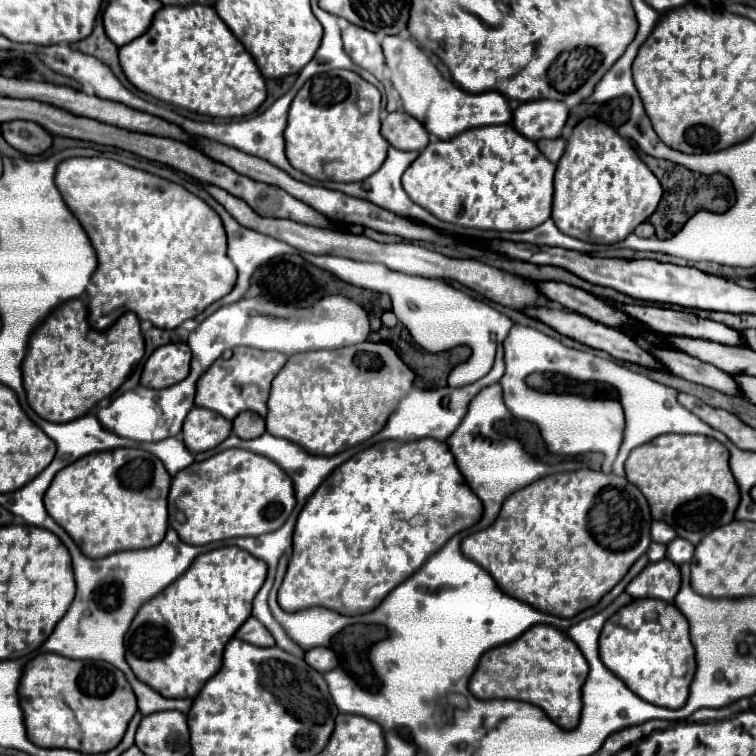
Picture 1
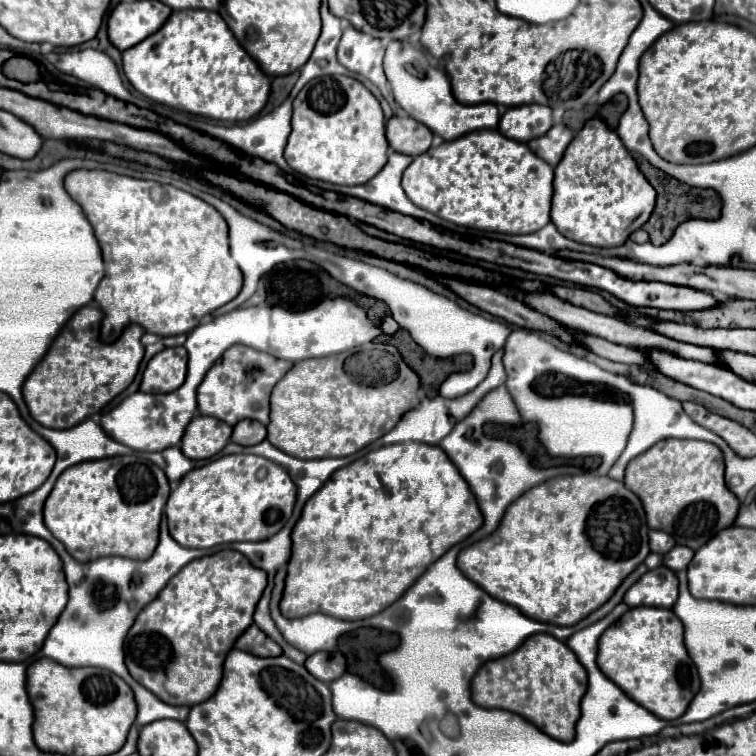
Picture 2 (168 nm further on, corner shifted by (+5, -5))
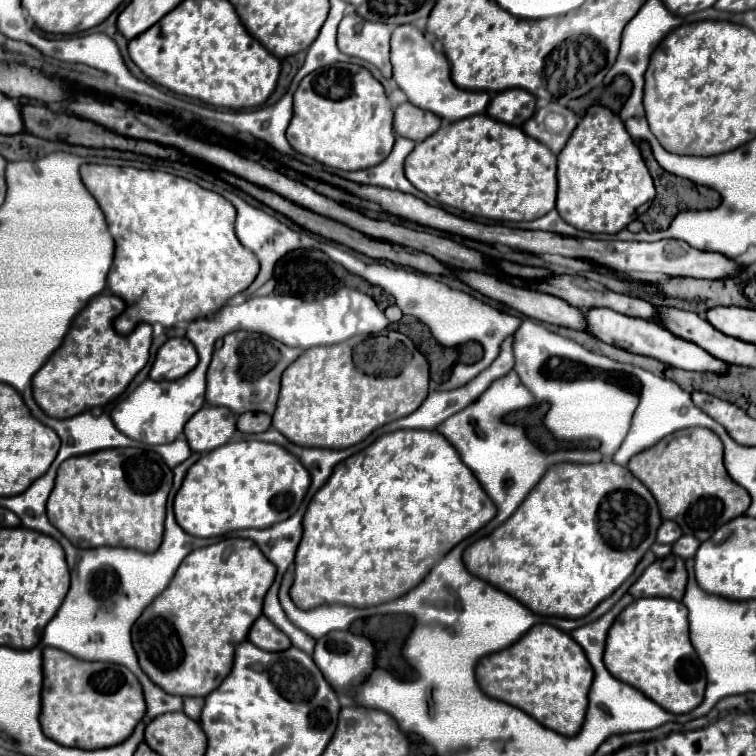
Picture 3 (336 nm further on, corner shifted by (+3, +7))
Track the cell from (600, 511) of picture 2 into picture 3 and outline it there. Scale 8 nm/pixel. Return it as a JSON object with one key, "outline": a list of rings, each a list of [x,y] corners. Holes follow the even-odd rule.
{"outline":[[[612,460],[596,464],[560,462],[548,468],[542,480],[502,526],[470,544],[462,560],[474,576],[516,596],[516,600],[536,614],[580,618],[592,612],[634,572],[640,558],[654,544],[660,522],[662,518],[654,496],[626,466],[618,466]]]}

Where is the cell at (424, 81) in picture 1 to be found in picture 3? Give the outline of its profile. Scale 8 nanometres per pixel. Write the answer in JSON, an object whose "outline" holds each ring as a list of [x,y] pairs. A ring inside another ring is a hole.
{"outline":[[[412,24],[398,26],[392,32],[390,48],[392,48],[390,62],[394,66],[394,80],[406,92],[408,100],[414,106],[428,110],[428,112],[434,112],[436,116],[440,116],[448,122],[456,122],[456,120],[486,112],[486,108],[490,104],[490,94],[488,92],[470,92],[470,90],[458,88],[450,80],[448,58],[444,54],[436,52],[434,46],[424,38],[424,34],[418,28],[414,28]]]}

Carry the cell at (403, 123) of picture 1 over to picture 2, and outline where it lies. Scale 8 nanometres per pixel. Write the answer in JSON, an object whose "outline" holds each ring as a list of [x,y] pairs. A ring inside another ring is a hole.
{"outline":[[[392,116],[386,124],[386,138],[390,148],[402,154],[418,156],[432,144],[432,132],[410,116]]]}

